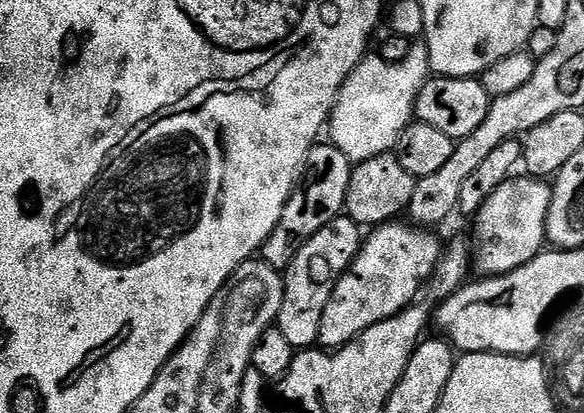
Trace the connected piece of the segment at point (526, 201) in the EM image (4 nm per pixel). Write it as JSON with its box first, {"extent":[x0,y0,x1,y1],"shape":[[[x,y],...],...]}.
{"extent":[473,175,551,277],"shape":[[[512,175],[505,183],[501,183],[501,187],[497,187],[497,191],[493,191],[489,199],[485,199],[485,203],[473,218],[476,237],[476,241],[473,241],[473,269],[476,274],[483,277],[500,277],[503,273],[529,263],[539,253],[544,252],[547,241],[547,215],[551,202],[551,185],[538,177],[519,176]]]}

